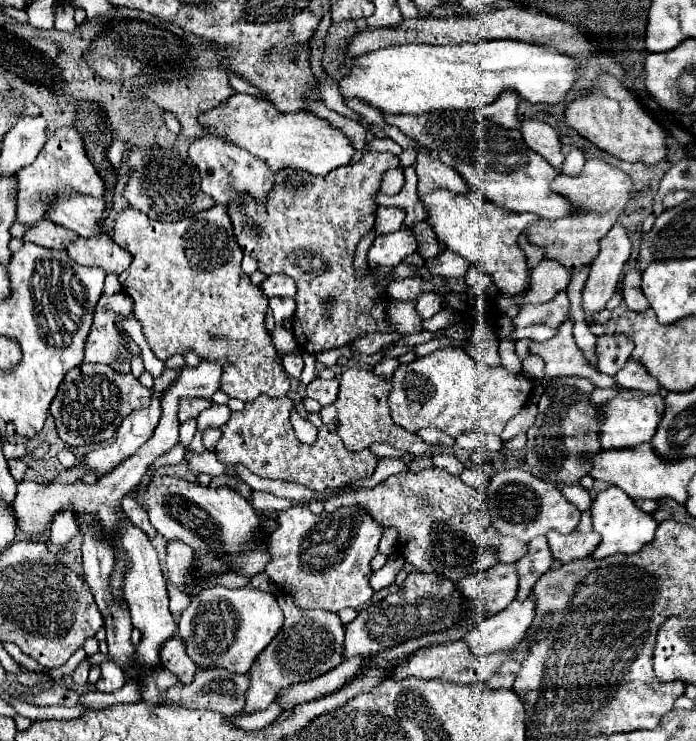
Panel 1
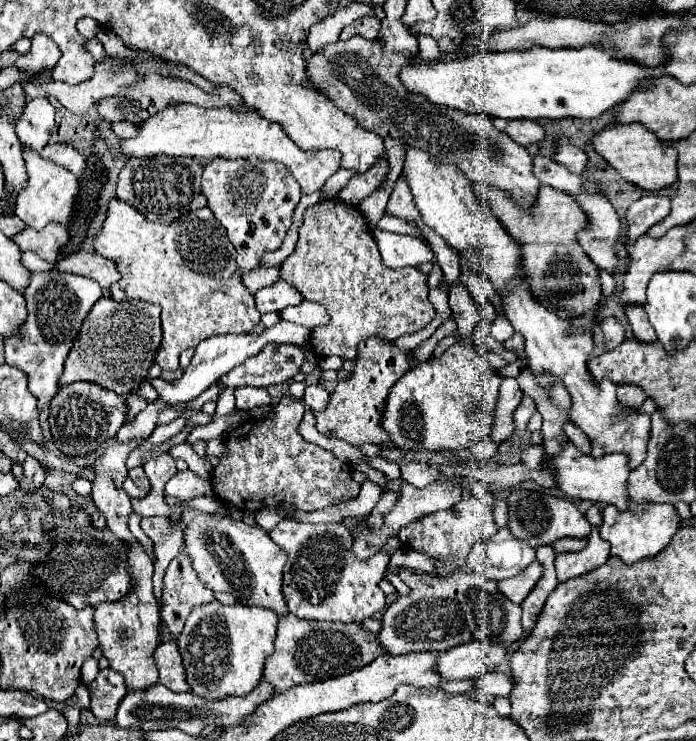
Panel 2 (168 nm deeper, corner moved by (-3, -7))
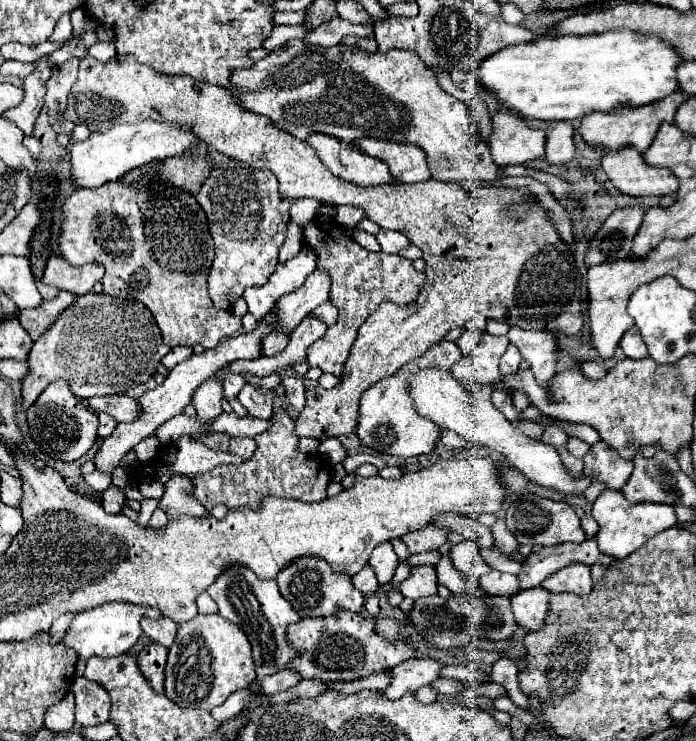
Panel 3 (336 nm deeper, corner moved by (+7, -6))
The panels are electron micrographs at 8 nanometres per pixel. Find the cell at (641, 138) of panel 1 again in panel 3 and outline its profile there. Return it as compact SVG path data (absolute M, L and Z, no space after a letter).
M627 148L603 156L603 170L623 194L629 196L671 196L679 182L669 168L645 166L641 152Z

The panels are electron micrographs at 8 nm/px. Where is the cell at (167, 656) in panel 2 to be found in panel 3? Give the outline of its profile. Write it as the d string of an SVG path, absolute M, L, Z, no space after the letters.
M149 644L137 654L137 666L155 692L163 692L165 662L167 662L167 650L157 644Z

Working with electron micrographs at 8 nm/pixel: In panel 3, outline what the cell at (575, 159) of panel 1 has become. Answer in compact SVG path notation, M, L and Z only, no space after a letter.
M533 120L527 122L533 128L541 128L547 134L547 154L545 158L551 164L565 164L573 158L575 154L575 144L573 144L573 124L571 122L543 122L543 120Z

